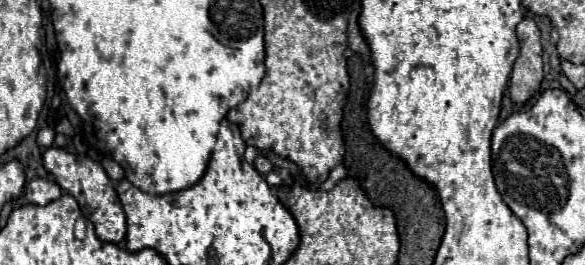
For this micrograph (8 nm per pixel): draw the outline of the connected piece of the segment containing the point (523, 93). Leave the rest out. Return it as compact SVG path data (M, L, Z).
M524 18L518 26L520 40L520 56L514 62L514 70L510 76L510 98L514 104L524 106L530 98L534 98L544 80L542 72L542 36L532 18Z

